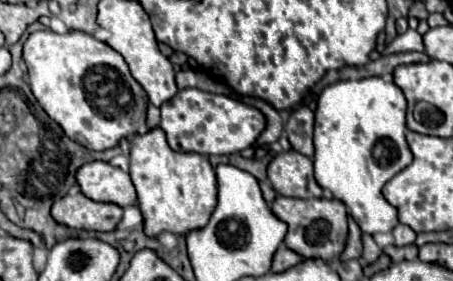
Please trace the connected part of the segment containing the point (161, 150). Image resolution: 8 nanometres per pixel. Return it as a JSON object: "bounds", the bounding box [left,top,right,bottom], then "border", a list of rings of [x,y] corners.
{"bounds":[129,127,217,237],"border":[[[159,127],[133,139],[129,175],[137,191],[137,205],[143,213],[143,229],[149,237],[157,237],[163,231],[187,235],[209,223],[217,205],[217,179],[211,163],[199,153],[173,151]]]}

